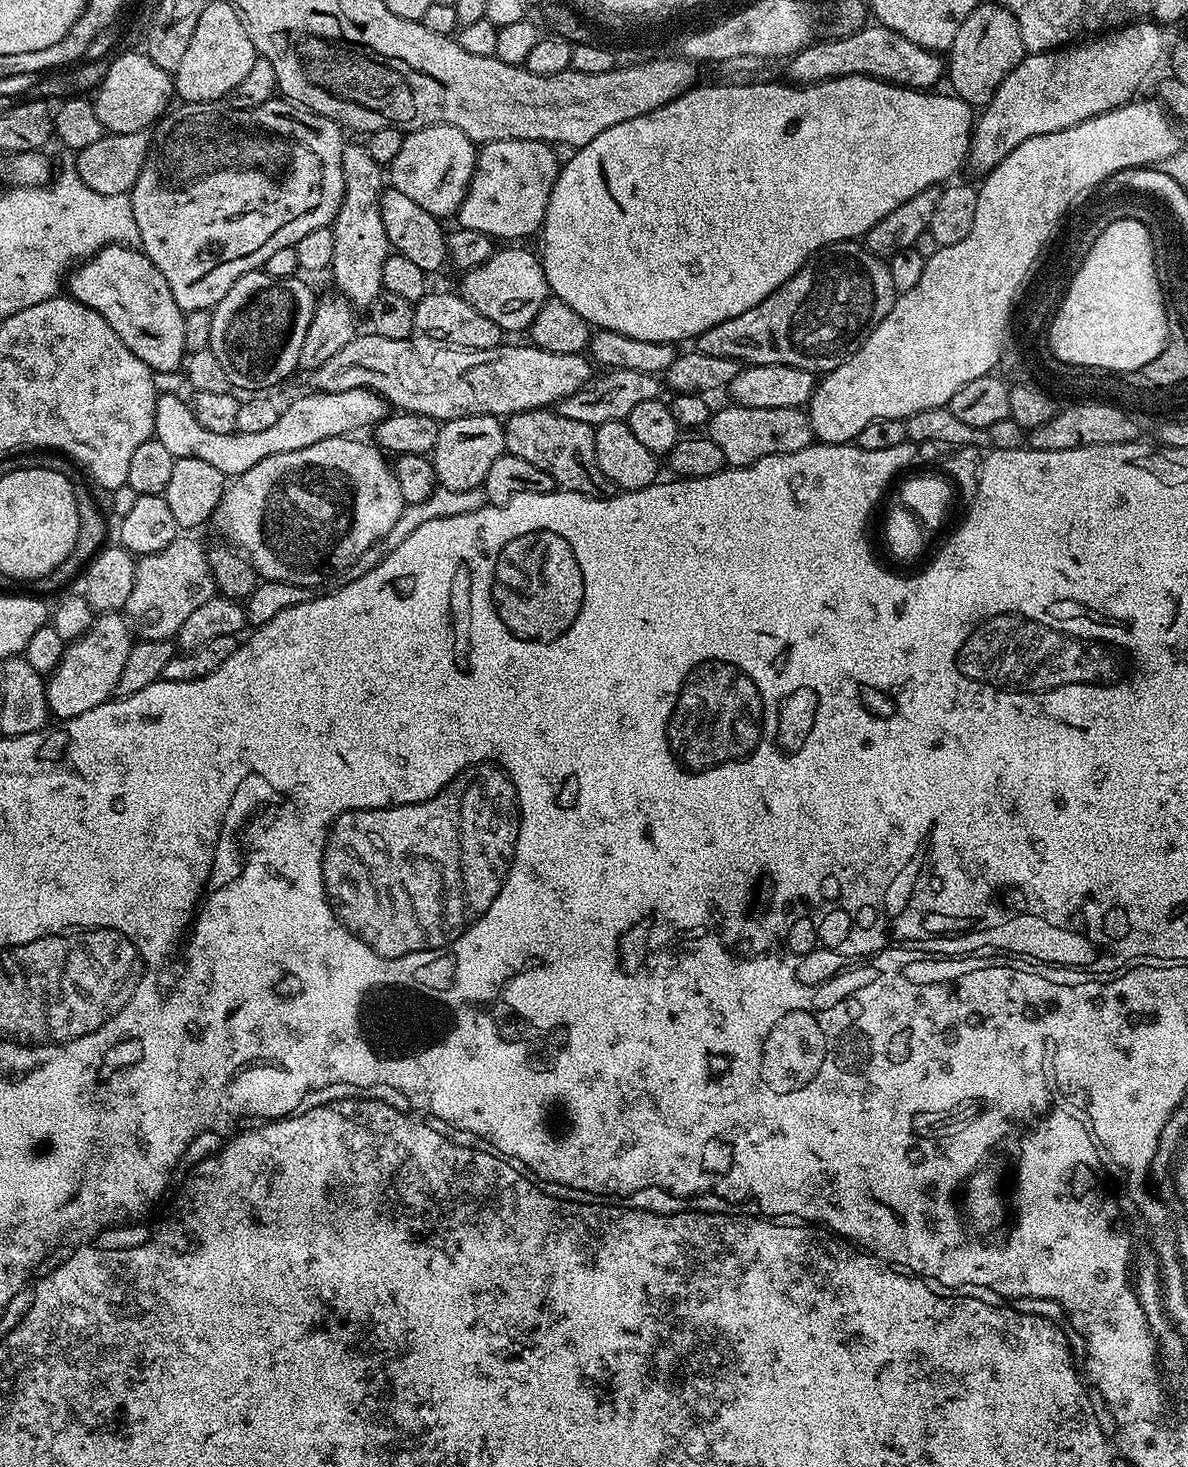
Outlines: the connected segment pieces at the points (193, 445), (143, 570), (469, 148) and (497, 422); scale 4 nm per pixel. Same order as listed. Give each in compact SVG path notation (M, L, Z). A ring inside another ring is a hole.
M365 388L358 390L342 390L341 392L318 392L308 390L305 396L292 400L280 408L278 422L273 422L266 429L246 434L231 432L230 434L214 434L214 430L206 430L202 422L192 412L191 403L187 399L179 400L176 396L157 395L154 410L154 438L170 450L178 458L202 458L209 466L215 466L225 478L235 478L246 474L250 466L258 466L262 458L270 458L270 454L282 454L290 450L303 450L306 446L314 446L314 442L322 442L326 438L356 434L359 428L371 429L382 418L390 414L390 405L383 396Z
M177 535L166 550L136 560L134 584L130 586L130 598L126 598L123 611L140 640L172 640L186 617L216 592L205 545L188 536L191 535Z
M428 124L409 131L402 142L402 150L398 150L390 166L391 187L402 190L406 198L418 202L422 210L437 218L459 213L476 169L477 151L470 137L449 124Z
M467 416L443 421L438 442L430 454L439 487L446 490L474 490L483 485L490 466L498 462L504 451L504 425L499 416Z

